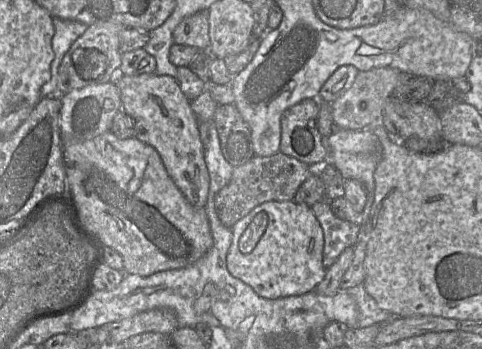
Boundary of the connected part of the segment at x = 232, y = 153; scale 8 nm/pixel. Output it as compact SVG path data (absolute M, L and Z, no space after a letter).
M234 104L218 105L213 117L224 158L238 167L253 156L251 130Z

